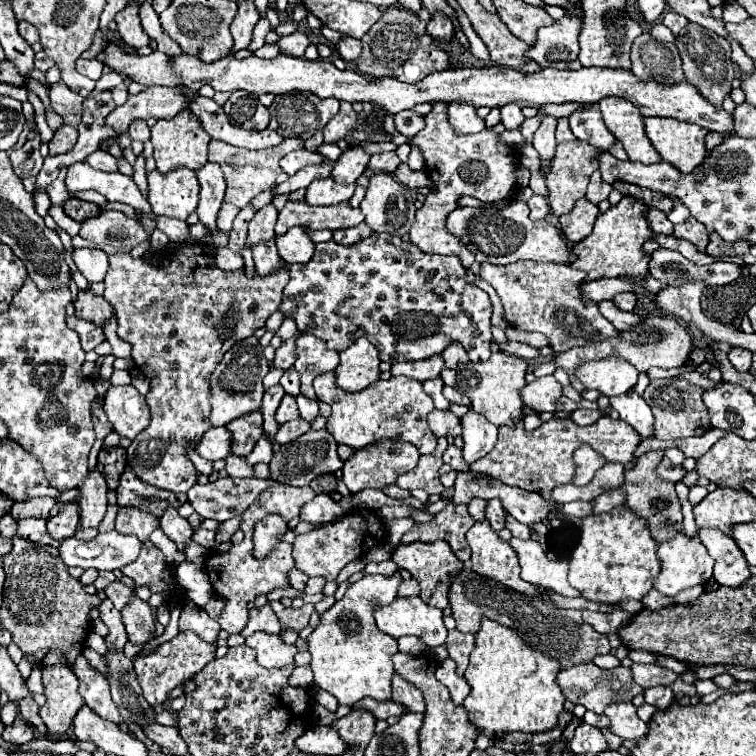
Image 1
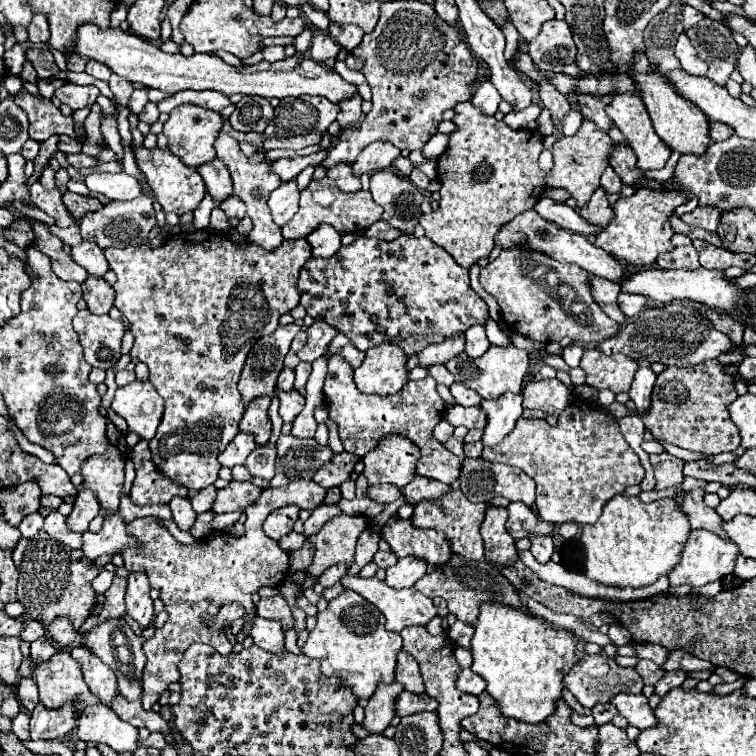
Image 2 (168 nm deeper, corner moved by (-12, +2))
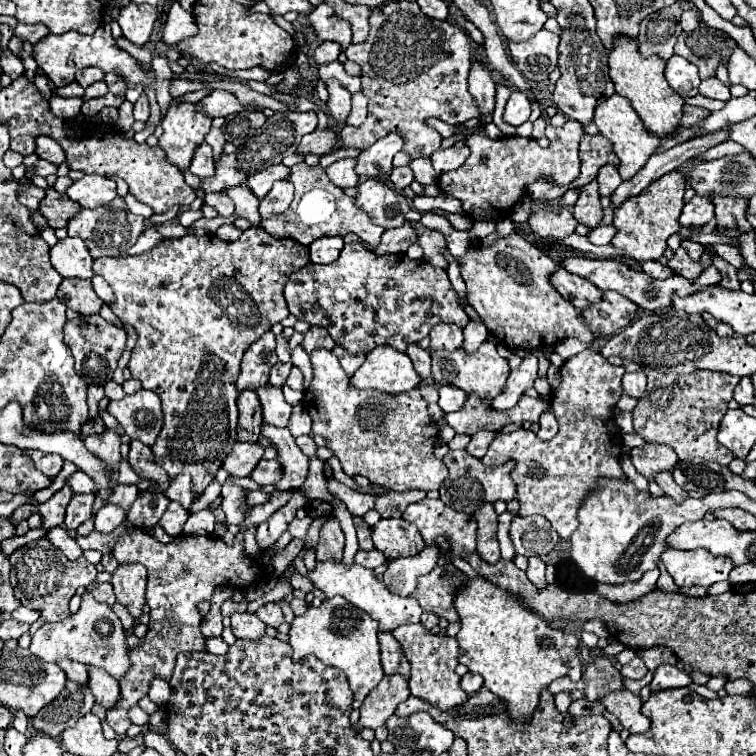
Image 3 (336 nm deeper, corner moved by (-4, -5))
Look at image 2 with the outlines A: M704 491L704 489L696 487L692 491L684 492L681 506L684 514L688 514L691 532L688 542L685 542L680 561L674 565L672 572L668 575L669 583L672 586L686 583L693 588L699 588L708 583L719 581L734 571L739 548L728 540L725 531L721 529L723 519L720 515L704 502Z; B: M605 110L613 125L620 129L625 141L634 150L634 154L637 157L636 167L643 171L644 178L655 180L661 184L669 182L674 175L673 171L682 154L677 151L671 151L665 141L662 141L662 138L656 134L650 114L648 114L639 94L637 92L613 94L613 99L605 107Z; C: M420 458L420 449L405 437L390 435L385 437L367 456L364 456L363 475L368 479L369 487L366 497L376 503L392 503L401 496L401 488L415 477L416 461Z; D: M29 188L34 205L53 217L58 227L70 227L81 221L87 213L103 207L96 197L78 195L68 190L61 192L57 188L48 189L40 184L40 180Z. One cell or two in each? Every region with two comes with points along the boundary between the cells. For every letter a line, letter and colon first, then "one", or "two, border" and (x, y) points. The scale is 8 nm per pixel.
A: two, border (691, 530), (707, 529), (727, 540)
B: two, border (671, 151), (667, 160), (660, 168), (649, 168), (643, 172)
C: two, border (370, 485), (391, 483), (400, 488)
D: two, border (61, 192), (60, 197), (63, 206), (77, 221)

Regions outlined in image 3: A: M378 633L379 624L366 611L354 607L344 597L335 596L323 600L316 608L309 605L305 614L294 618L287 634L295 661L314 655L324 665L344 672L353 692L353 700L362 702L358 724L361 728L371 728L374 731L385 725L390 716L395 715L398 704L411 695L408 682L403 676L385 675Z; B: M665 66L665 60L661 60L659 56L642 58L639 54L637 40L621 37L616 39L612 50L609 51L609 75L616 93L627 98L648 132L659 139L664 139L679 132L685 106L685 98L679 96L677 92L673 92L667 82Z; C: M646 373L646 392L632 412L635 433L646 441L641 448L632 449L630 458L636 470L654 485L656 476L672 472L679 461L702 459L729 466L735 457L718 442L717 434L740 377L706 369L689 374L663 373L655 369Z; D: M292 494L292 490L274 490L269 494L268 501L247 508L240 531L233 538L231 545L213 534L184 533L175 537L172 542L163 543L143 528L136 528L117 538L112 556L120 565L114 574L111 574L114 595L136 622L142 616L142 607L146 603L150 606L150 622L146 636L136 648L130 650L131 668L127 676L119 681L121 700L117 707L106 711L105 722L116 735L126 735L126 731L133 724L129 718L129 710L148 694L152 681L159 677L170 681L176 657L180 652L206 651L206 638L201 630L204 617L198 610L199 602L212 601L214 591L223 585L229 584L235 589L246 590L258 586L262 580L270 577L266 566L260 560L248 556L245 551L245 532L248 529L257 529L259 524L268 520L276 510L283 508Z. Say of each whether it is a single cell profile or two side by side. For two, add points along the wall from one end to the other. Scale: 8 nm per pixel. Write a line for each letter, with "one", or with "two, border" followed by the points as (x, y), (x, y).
A: two, border (384, 674), (379, 682), (363, 698), (362, 702)
B: one
C: two, border (646, 443), (652, 442), (667, 445), (679, 460)
D: two, border (120, 565), (128, 562), (138, 562), (146, 568), (145, 602)

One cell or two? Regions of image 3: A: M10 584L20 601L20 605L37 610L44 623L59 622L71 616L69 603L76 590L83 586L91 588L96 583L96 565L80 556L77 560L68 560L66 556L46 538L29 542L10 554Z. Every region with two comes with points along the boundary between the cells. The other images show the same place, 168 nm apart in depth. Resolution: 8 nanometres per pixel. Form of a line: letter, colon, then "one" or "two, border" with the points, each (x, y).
A: one

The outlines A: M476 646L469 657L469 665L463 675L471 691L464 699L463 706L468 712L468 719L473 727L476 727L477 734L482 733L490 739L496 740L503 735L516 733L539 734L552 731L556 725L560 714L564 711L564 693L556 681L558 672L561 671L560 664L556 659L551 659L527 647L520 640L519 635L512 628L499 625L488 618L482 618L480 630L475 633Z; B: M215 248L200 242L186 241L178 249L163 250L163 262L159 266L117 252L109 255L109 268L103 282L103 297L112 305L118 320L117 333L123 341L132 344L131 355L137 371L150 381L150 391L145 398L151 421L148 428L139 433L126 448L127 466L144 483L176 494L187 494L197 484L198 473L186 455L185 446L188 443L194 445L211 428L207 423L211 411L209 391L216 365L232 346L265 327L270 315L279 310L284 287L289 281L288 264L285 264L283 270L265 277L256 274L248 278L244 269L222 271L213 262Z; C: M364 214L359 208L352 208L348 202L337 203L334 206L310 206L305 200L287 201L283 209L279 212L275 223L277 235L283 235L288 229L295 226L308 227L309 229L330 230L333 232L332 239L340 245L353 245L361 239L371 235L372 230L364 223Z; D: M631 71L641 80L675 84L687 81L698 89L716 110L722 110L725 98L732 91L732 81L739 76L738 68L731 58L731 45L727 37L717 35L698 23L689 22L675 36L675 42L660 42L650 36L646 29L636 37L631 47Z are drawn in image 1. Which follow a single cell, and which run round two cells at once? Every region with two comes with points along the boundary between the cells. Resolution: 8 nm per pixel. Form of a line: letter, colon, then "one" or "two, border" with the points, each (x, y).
A: one
B: one
C: two, border (363, 222), (347, 228), (337, 228), (333, 232)
D: two, border (675, 42), (674, 44), (681, 58), (681, 69), (686, 80)

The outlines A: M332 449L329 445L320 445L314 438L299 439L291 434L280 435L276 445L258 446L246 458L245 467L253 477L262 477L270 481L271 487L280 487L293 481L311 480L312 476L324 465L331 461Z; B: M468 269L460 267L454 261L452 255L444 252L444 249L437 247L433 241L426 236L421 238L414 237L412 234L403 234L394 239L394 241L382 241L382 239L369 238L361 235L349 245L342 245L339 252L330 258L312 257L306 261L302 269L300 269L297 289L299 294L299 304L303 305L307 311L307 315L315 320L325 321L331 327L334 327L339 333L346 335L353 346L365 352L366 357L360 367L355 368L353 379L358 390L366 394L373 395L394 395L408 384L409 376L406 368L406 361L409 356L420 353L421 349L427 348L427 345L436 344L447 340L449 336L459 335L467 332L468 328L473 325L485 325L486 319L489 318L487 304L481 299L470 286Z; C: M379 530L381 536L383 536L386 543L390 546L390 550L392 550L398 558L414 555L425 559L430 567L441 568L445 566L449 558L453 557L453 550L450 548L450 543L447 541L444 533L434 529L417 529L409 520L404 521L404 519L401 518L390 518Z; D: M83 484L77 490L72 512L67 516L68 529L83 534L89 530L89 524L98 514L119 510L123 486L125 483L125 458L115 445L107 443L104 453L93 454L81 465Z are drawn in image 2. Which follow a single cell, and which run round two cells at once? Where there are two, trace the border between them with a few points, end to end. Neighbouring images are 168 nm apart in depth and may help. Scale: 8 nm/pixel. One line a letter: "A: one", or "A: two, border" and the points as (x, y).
A: two, border (275, 445), (274, 474), (270, 480)
B: two, border (364, 351), (373, 344), (387, 341), (397, 344), (409, 355)
C: one
D: two, border (80, 487), (89, 488), (93, 492), (102, 510)

